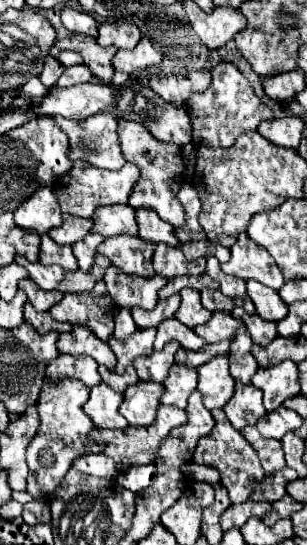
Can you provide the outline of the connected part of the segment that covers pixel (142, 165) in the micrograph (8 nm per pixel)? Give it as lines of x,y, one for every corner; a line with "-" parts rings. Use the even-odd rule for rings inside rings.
120,119
118,121
118,131
120,131
120,145
122,145
122,151
124,151
124,157
126,161
134,163
140,173
142,173
142,179
136,183
132,195
130,195
130,201
128,205
134,207
134,209
140,209
140,207
150,207
152,211
156,211
164,221
168,221
174,229
182,227
184,225
184,207
182,203
178,201
178,191
180,187
172,187
174,181
184,173
186,165
184,165
184,159
182,159
182,149
172,145
172,143
166,143
166,141
158,141
142,123
138,121
126,121
126,119

